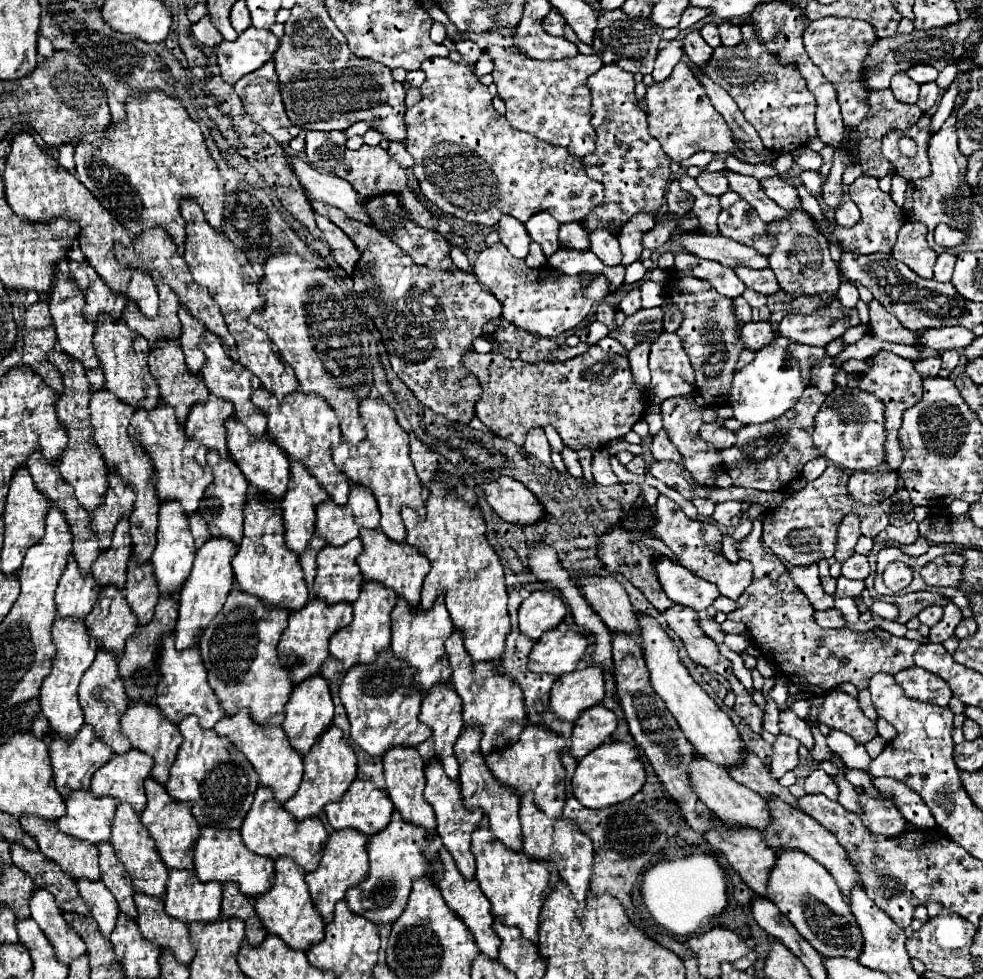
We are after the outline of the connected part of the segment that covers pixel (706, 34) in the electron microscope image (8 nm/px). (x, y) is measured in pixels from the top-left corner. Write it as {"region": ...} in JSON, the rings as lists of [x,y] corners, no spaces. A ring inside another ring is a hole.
{"region":[[[714,21],[706,23],[706,25],[700,29],[700,35],[702,35],[702,39],[704,39],[710,47],[720,47],[720,45],[722,45],[722,43],[720,43],[720,33],[718,33],[718,27],[716,27]]]}

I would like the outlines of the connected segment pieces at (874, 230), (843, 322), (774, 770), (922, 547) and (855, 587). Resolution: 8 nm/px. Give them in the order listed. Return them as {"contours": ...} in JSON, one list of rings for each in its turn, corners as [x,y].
{"contours":[[[[860,175],[852,185],[849,186],[849,194],[851,200],[856,203],[860,210],[860,221],[854,227],[840,227],[834,225],[832,235],[826,235],[832,243],[842,245],[842,251],[850,251],[856,255],[868,255],[868,253],[890,253],[894,243],[896,243],[896,233],[898,229],[904,225],[906,215],[900,207],[894,205],[894,201],[890,199],[888,193],[880,191],[878,187],[878,179],[868,177],[868,175]]],[[[838,299],[828,307],[820,307],[812,315],[786,315],[780,323],[780,335],[794,343],[824,347],[840,339],[848,327],[860,325],[856,309],[844,307]]],[[[778,735],[774,743],[774,755],[770,763],[772,777],[780,779],[786,771],[792,771],[798,765],[798,747],[800,743],[788,735]]],[[[918,537],[918,541],[916,543],[912,543],[912,545],[902,545],[900,549],[904,551],[904,553],[908,553],[908,555],[912,555],[912,557],[918,557],[918,555],[924,555],[926,551],[928,551],[928,541],[924,539],[924,537]]],[[[840,577],[834,597],[856,597],[862,591],[864,591],[864,581],[852,581],[852,579]]]]}

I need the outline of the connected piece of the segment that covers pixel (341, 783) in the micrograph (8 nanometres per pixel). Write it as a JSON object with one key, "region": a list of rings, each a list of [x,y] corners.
{"region":[[[332,725],[328,731],[324,731],[324,735],[320,735],[320,739],[316,739],[312,749],[304,755],[304,779],[300,783],[300,789],[284,803],[284,809],[300,821],[312,815],[320,815],[326,803],[338,801],[348,791],[352,781],[356,779],[356,769],[356,753],[344,741],[344,733],[336,725]]]}

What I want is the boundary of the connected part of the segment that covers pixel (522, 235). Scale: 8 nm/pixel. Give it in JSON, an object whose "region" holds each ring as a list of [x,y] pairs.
{"region":[[[504,215],[500,219],[500,225],[498,225],[498,233],[500,233],[500,241],[508,247],[508,251],[518,257],[518,259],[526,259],[528,255],[528,245],[530,245],[530,235],[526,231],[526,227],[516,221],[514,217],[510,215]]]}

